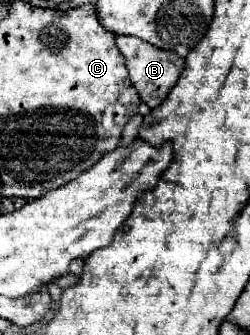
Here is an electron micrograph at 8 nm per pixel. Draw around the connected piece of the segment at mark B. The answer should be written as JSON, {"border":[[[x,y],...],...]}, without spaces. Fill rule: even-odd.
{"border":[[[117,36],[117,48],[119,48],[121,56],[125,58],[125,66],[129,70],[131,84],[139,92],[141,100],[149,108],[157,108],[165,100],[169,90],[175,86],[179,72],[183,70],[183,64],[185,64],[183,58],[169,50],[157,50],[155,46],[149,46],[147,42],[143,42],[141,38],[135,38],[135,36]]]}

